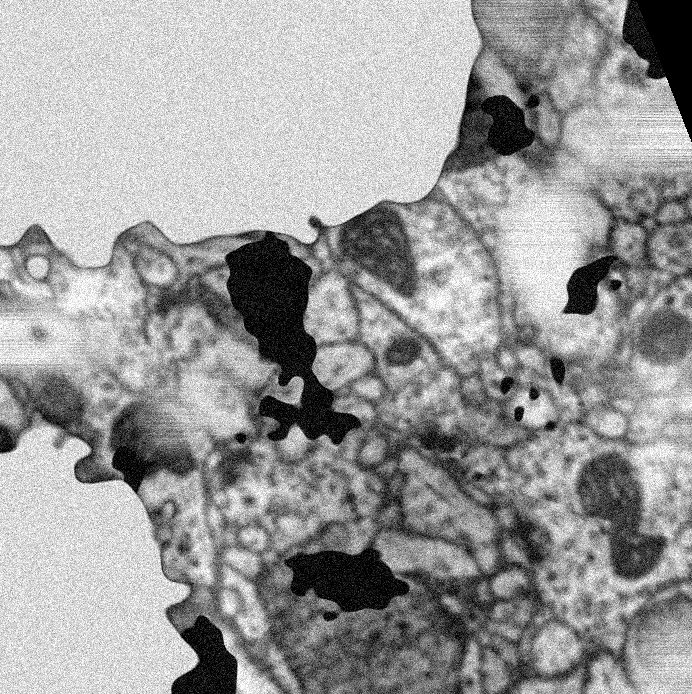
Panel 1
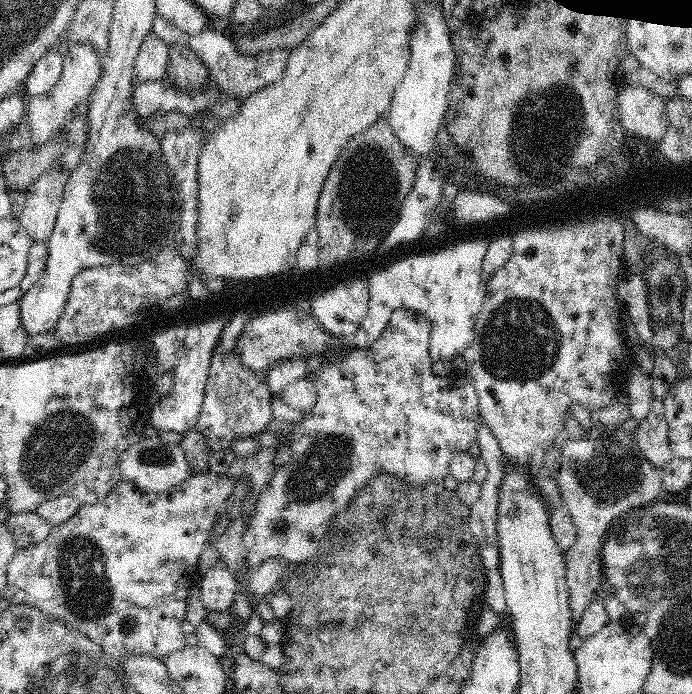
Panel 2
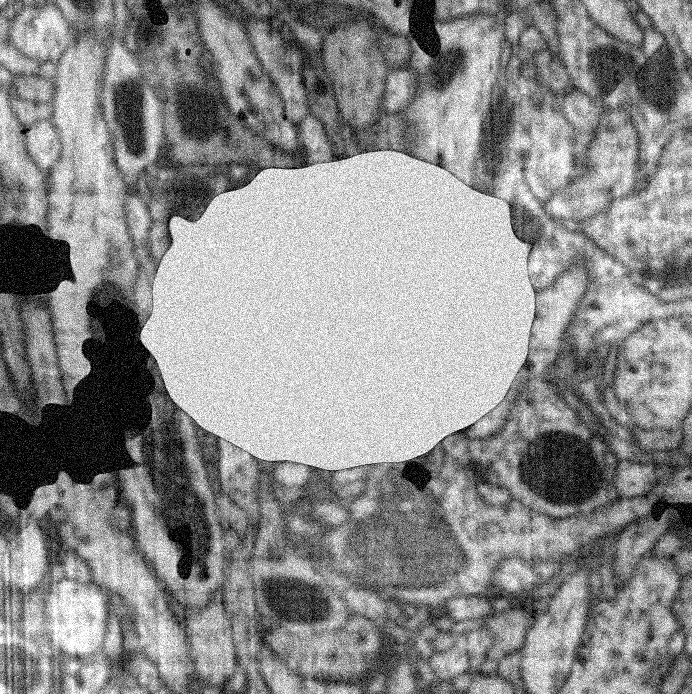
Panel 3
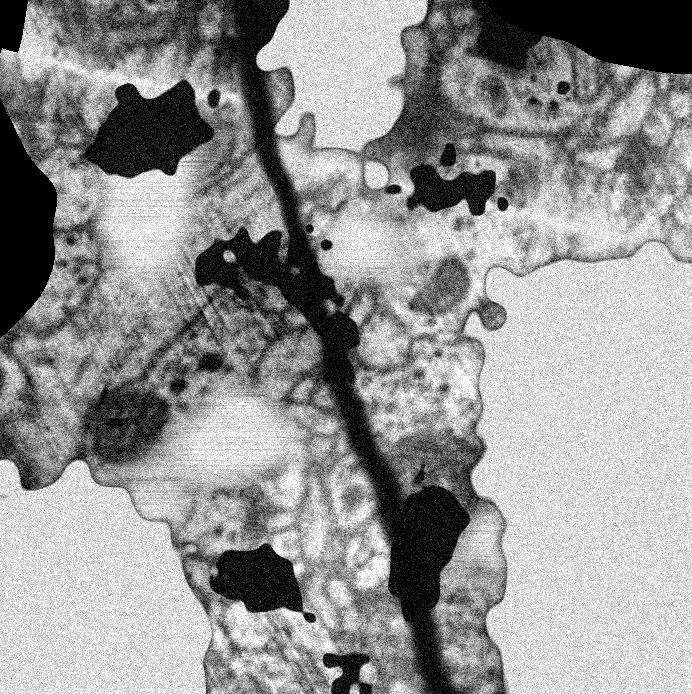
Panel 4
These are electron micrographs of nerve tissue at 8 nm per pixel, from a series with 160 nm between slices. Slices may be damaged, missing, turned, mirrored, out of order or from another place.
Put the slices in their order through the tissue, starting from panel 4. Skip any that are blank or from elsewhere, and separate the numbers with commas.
4, 2, 1, 3

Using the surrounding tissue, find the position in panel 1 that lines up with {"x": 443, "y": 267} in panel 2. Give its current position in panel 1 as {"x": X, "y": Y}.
{"x": 168, "y": 322}

